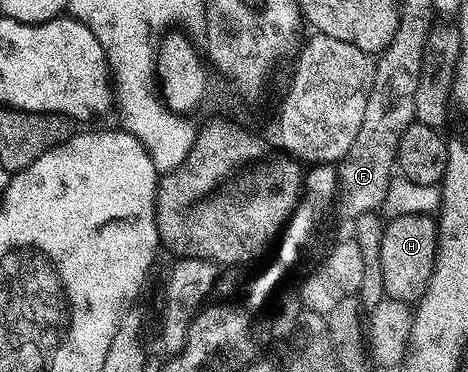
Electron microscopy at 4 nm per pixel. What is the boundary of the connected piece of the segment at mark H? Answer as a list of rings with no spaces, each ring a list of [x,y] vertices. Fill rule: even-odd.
[[[405,214],[392,217],[383,227],[381,269],[384,297],[415,304],[426,292],[437,261],[438,234],[436,219],[429,215]]]

